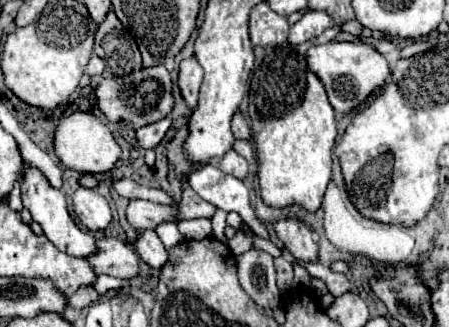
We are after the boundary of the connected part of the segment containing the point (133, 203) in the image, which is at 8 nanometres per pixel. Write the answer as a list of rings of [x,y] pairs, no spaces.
[[[131,199],[127,205],[127,221],[137,229],[155,229],[159,223],[173,219],[177,219],[177,209],[175,207],[165,207],[159,203],[151,203],[151,201],[141,201],[141,199]]]

